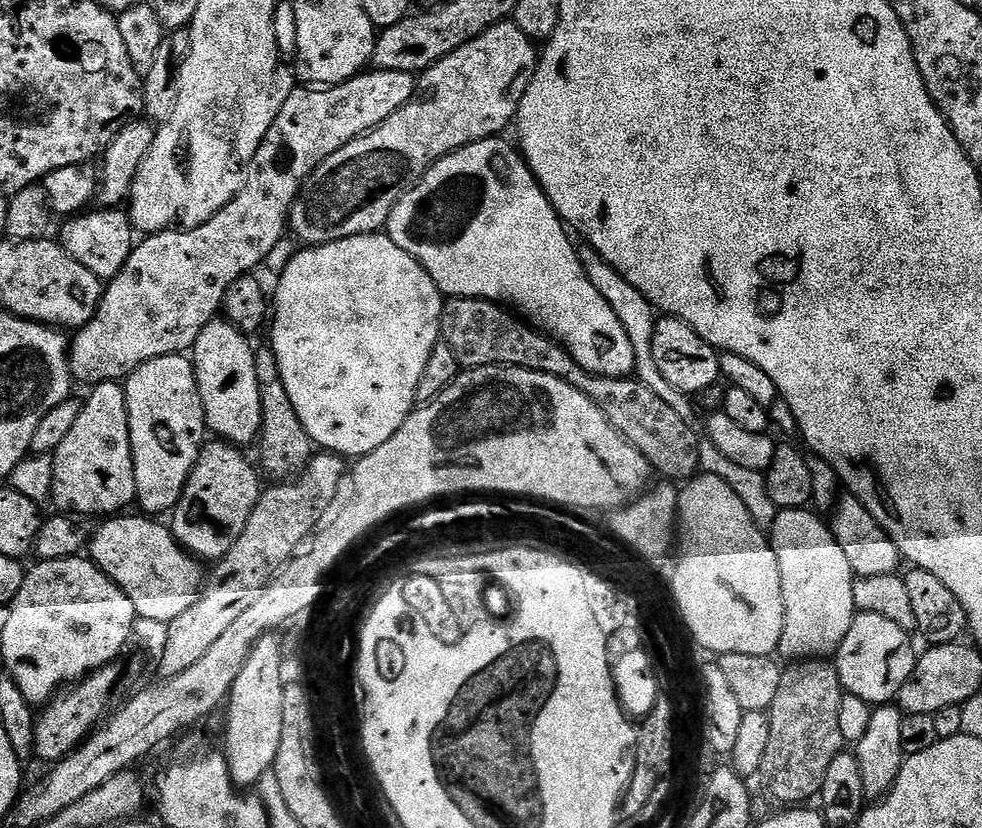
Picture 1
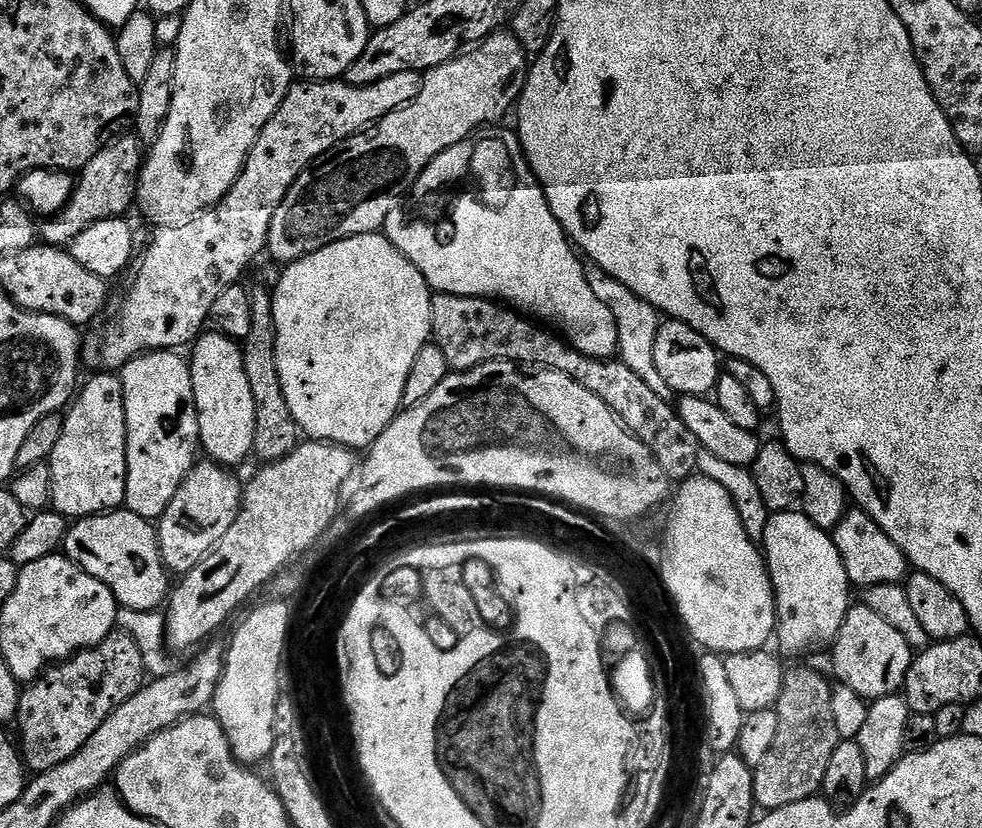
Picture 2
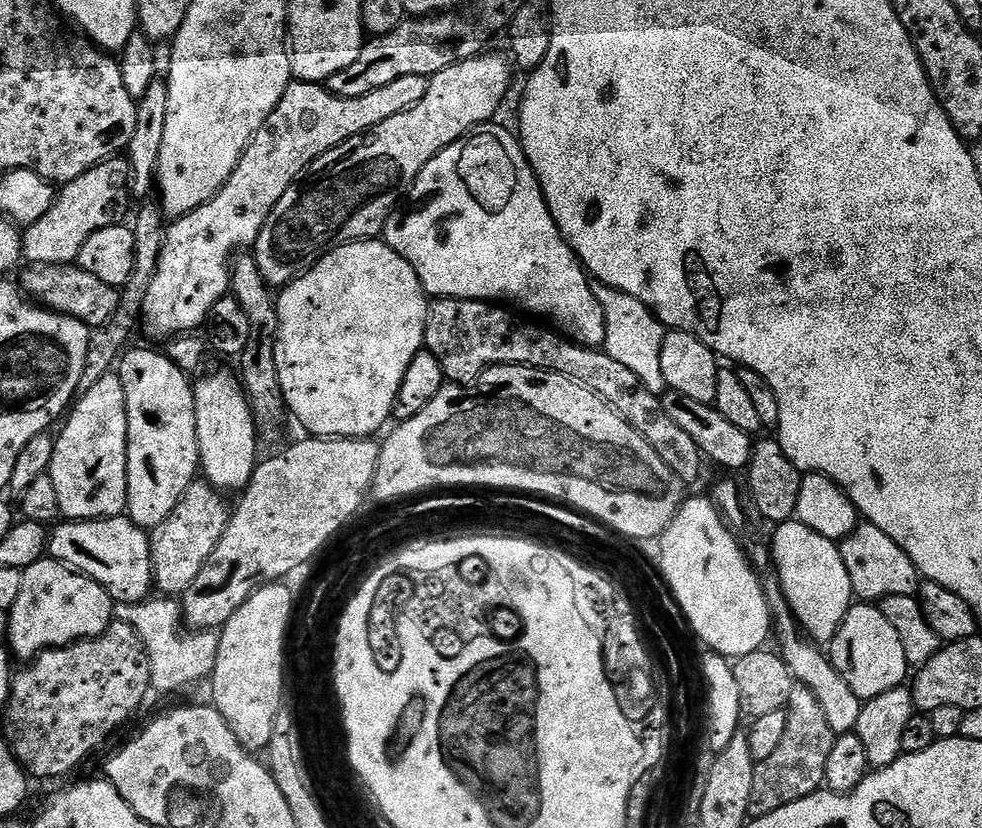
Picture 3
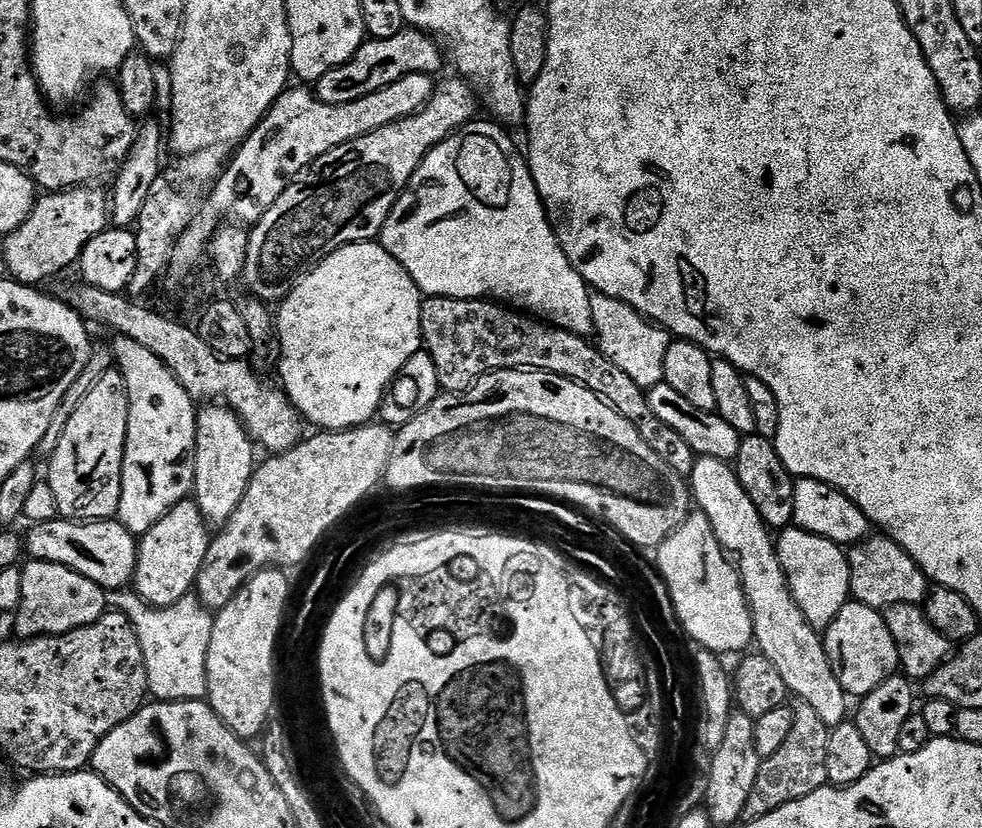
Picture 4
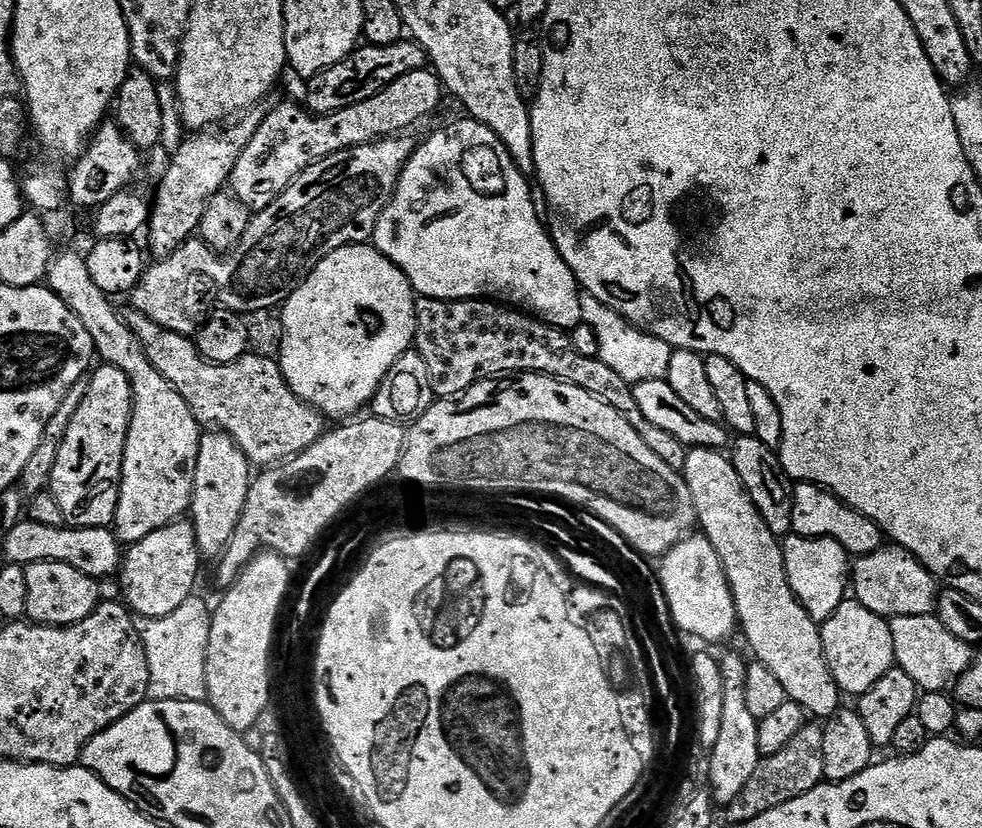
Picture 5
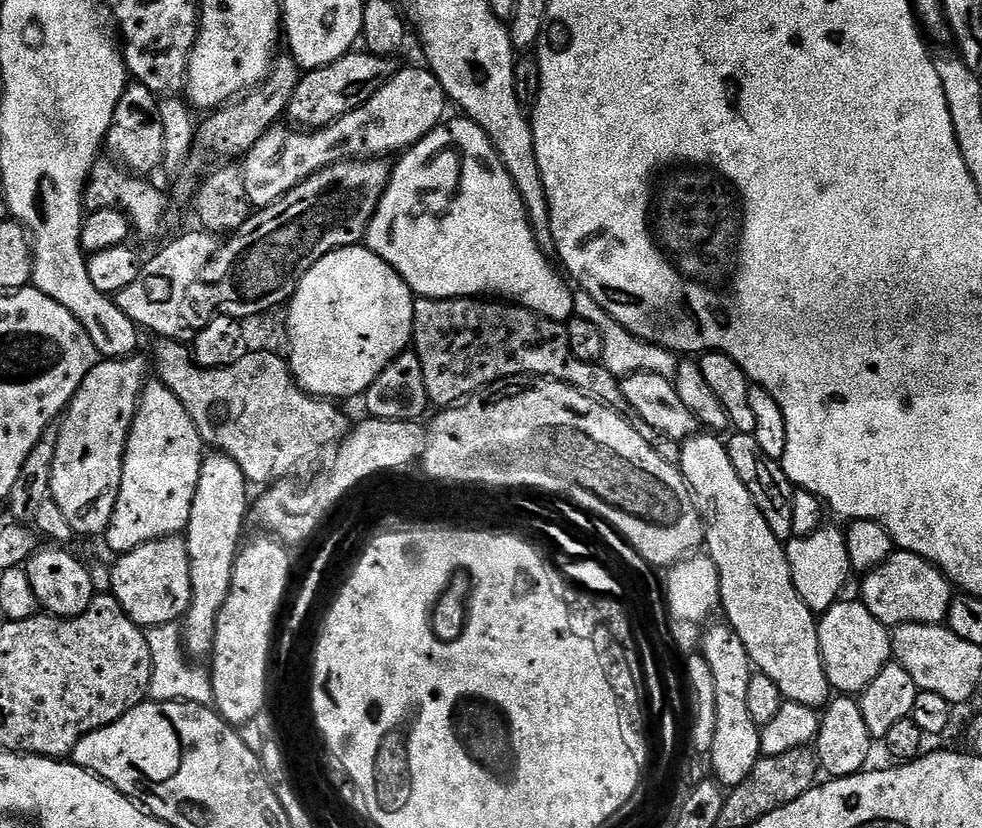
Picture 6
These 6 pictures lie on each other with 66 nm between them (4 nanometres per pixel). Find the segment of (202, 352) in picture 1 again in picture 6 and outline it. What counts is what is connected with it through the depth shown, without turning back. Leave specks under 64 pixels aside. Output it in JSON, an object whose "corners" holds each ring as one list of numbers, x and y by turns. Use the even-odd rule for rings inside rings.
{"corners":[[223,454,205,455,204,465,198,474,198,490,194,494,194,502,190,510,190,522,186,529,188,553,190,554,190,582,192,583,192,601,182,621,183,644,189,657,211,657,212,643,216,633,218,614,226,602,232,589,232,571,236,565,236,558,240,554,244,536,244,520,250,516,250,485,242,474,238,462]]}

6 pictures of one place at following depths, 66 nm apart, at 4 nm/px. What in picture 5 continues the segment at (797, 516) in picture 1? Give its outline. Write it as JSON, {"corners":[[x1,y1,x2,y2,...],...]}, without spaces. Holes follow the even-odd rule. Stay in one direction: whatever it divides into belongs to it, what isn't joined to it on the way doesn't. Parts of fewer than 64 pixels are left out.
{"corners":[[790,534,782,542,784,568,797,600,817,622,828,620,846,599,850,556,840,543,830,538,808,539]]}

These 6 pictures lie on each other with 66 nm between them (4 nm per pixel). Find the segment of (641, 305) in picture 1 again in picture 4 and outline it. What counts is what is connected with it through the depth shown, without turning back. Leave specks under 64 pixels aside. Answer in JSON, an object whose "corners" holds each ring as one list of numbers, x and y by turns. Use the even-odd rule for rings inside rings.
{"corners":[[592,292,592,309,594,310,595,343,600,352,614,362,624,373,634,378,638,386,645,390,664,383,666,370,666,350,670,350,674,339,672,333,667,332,659,324,652,323,648,317,634,310,624,300,610,298,610,294]]}

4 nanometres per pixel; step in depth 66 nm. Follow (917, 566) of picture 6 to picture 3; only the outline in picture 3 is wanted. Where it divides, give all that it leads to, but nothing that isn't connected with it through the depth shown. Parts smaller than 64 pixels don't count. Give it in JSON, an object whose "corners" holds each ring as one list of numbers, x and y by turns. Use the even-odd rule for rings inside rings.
{"corners":[[860,522,848,537,839,541,842,562,850,576,853,597,860,602,879,602,895,596,916,596,922,577,914,562,890,534,876,524]]}

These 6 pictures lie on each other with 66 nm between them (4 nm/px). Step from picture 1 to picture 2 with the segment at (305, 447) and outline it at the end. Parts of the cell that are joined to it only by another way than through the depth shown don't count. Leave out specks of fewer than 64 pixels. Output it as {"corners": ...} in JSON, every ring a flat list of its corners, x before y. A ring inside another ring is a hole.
{"corners":[[256,286,249,291,248,297,250,298,250,334,246,334,242,347,246,379,249,380,250,390,254,393,256,421,252,450,255,459,260,459,260,462,275,462,283,460,295,450,297,444,301,443,302,433,294,422,294,414,290,414,286,394,282,394,282,378,278,378,272,292,263,286]]}

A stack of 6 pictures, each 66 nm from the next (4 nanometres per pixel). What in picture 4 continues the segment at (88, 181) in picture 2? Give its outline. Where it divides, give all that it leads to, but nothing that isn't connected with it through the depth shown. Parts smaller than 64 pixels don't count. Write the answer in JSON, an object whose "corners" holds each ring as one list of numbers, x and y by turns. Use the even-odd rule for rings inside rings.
{"corners":[[81,186,41,195,30,218,3,241,2,254,6,258,8,276,20,284,40,286,43,280,66,271,71,264,73,267,86,242,110,226,110,200,98,189,96,186]]}

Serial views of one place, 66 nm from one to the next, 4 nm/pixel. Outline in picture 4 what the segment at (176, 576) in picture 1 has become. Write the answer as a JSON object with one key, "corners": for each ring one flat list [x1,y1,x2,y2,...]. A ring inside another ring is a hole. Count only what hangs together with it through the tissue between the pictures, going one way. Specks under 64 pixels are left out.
{"corners":[[57,518,50,522,32,524,26,532,26,552,33,560,49,560,62,566,70,566,70,570,78,570,90,582,94,582,98,587,105,590,127,589,133,583,136,574,136,559,138,558,138,540,132,535,126,526,121,524,119,519,110,520,65,520]]}

